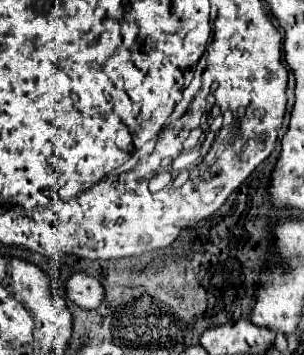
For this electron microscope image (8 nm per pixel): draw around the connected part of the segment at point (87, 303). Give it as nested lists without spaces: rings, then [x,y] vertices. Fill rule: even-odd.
[[[73,273],[65,281],[65,293],[67,293],[67,299],[73,301],[75,305],[83,309],[95,309],[101,305],[105,289],[95,277],[87,273]]]

